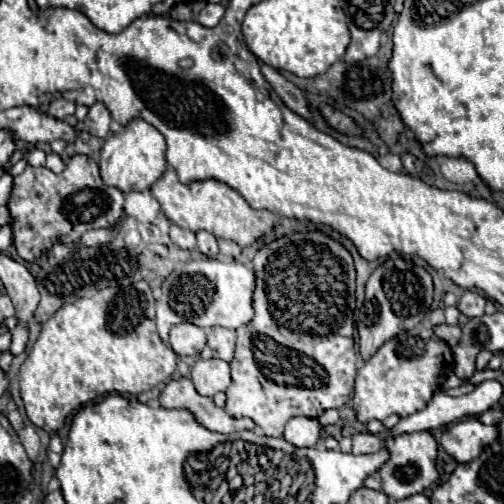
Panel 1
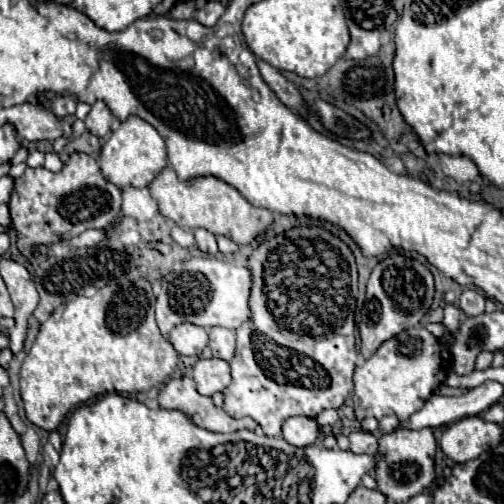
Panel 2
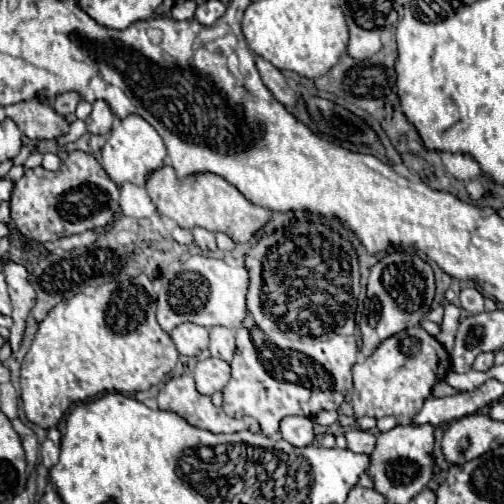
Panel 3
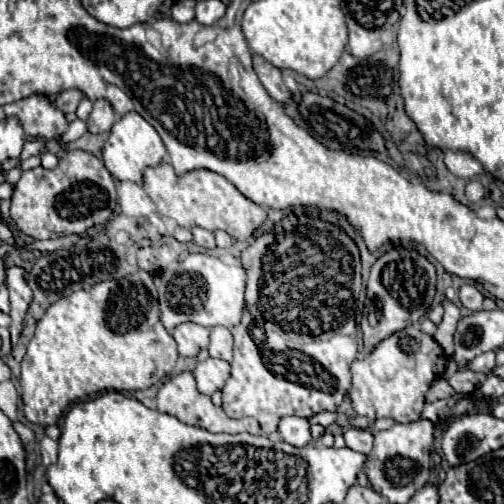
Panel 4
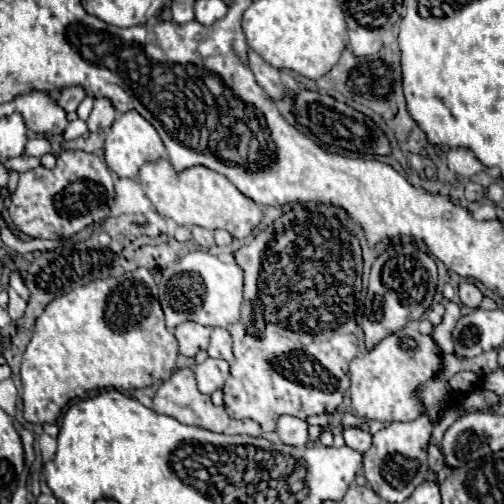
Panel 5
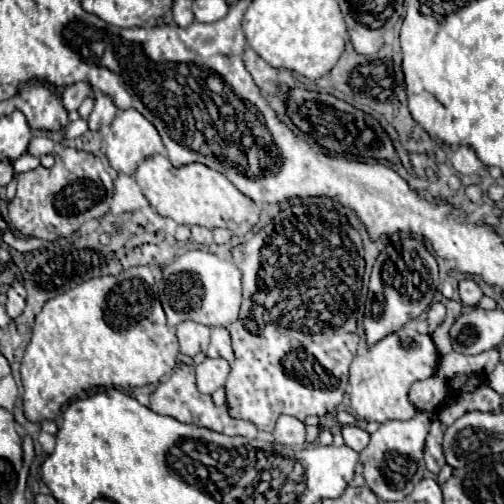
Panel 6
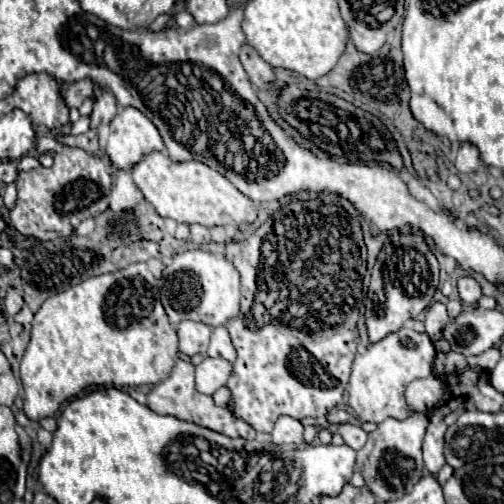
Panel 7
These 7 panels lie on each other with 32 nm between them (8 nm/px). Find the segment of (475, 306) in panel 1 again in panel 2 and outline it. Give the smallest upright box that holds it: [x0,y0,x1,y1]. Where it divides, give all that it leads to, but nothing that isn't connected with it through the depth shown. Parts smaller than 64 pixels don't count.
[460,288,486,316]

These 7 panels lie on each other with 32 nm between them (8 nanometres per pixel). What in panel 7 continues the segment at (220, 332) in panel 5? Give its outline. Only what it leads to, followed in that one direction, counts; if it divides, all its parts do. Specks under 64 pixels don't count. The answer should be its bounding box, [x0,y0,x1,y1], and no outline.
[208,326,236,362]

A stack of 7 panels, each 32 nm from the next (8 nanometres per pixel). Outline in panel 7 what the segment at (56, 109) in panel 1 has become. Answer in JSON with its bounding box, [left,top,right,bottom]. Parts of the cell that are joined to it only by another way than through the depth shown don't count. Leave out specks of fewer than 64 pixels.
[64,80,94,108]

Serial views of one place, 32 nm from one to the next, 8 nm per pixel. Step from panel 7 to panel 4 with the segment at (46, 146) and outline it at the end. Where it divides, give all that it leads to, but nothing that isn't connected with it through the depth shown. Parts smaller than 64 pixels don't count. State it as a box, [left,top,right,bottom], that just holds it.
[19,139,45,161]

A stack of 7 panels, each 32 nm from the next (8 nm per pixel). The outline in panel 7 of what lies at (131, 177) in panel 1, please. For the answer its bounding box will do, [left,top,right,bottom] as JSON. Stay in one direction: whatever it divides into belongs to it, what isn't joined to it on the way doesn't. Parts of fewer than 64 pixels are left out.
[106,108,164,170]

